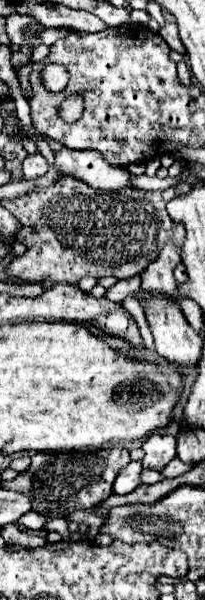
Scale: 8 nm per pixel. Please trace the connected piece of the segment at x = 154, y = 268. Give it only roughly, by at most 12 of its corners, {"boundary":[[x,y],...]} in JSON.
{"boundary":[[167,243],[141,273],[143,293],[185,299],[173,275],[181,249]]}

